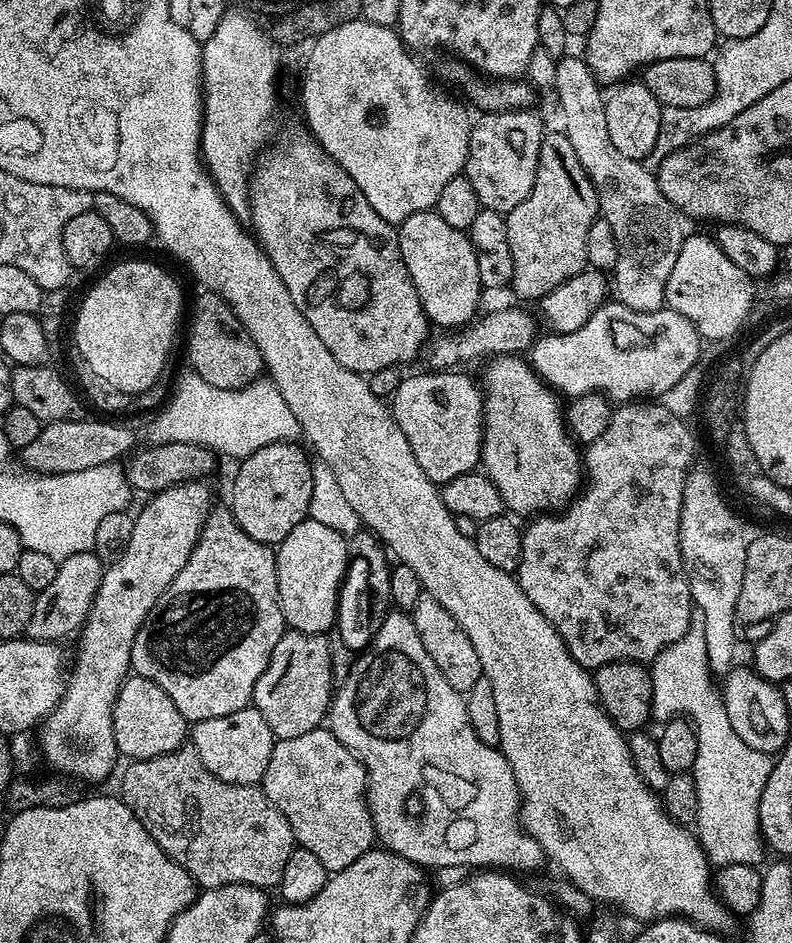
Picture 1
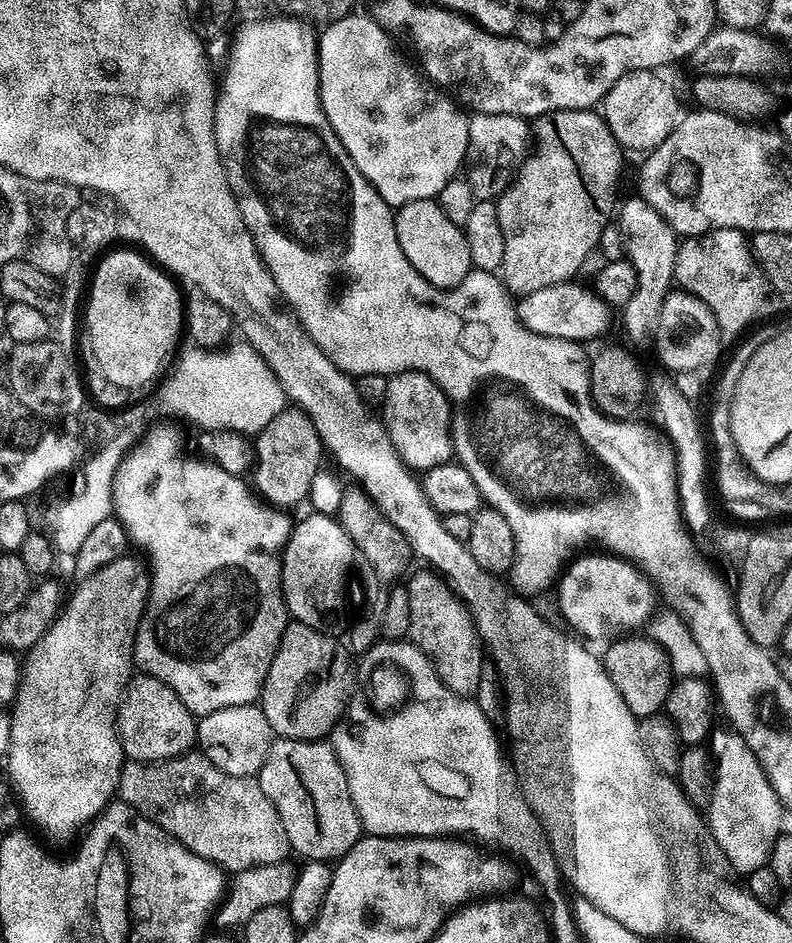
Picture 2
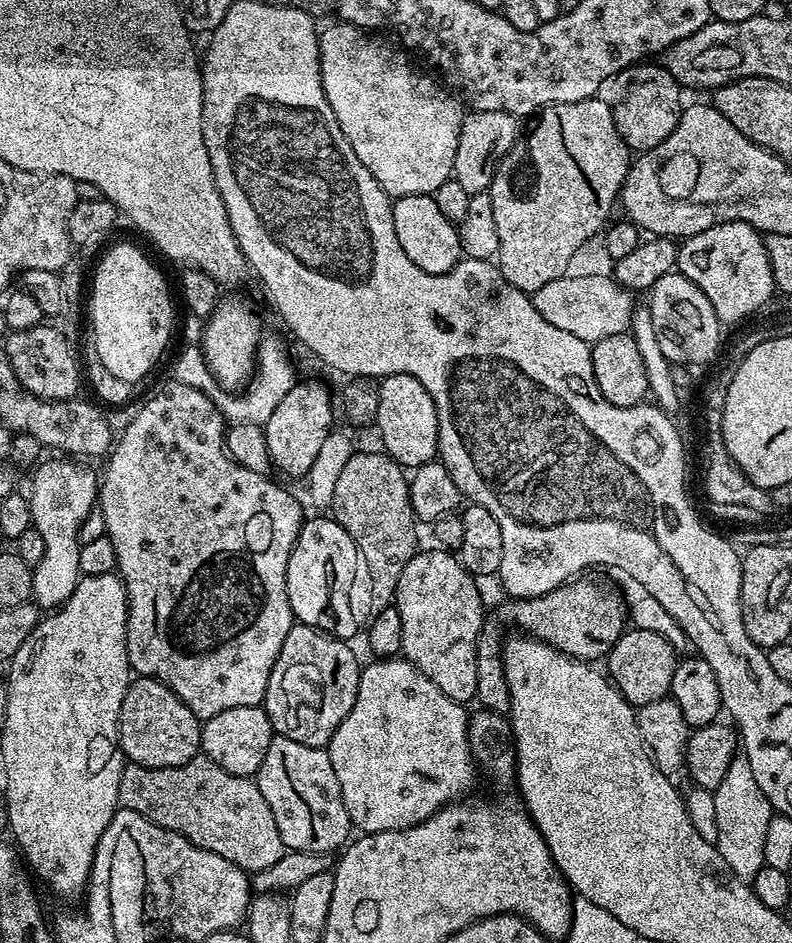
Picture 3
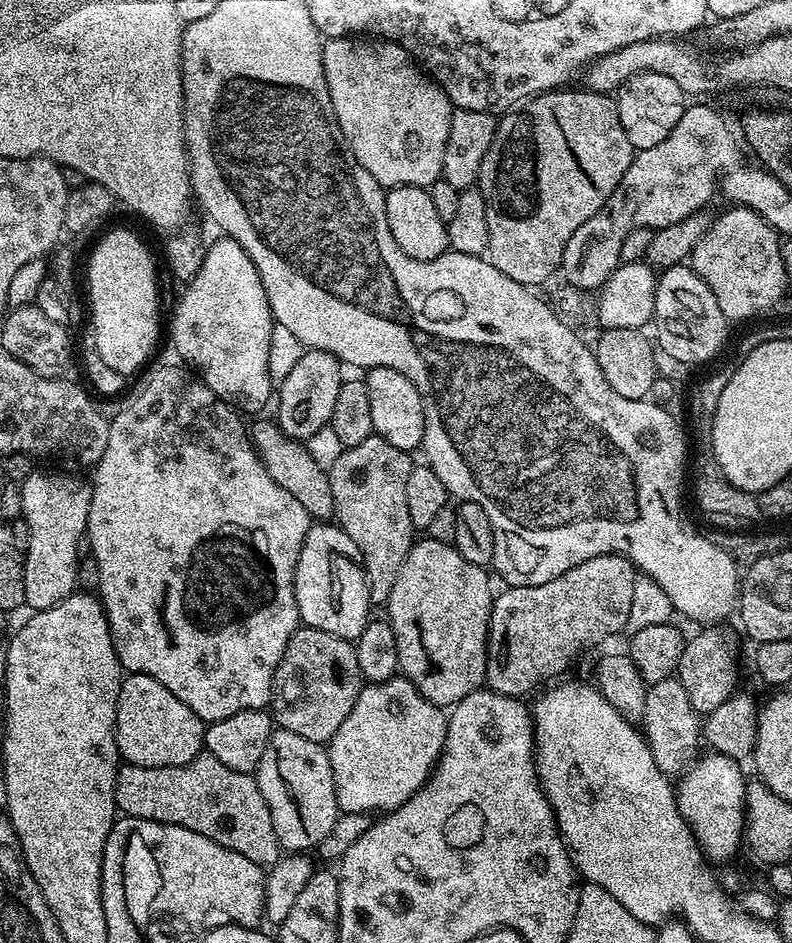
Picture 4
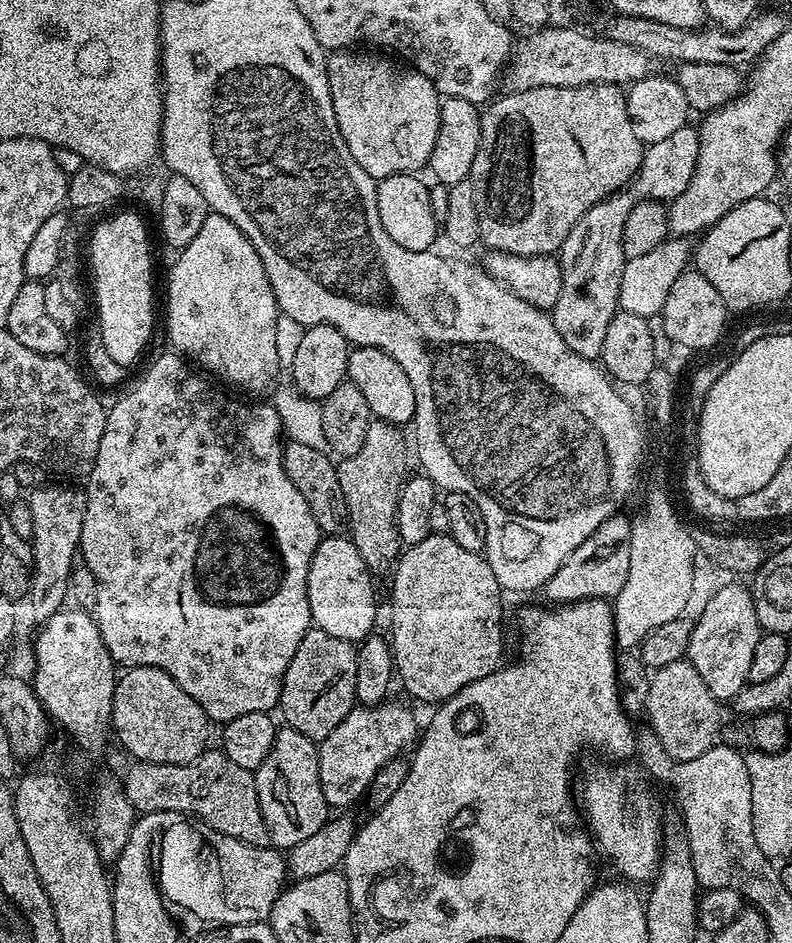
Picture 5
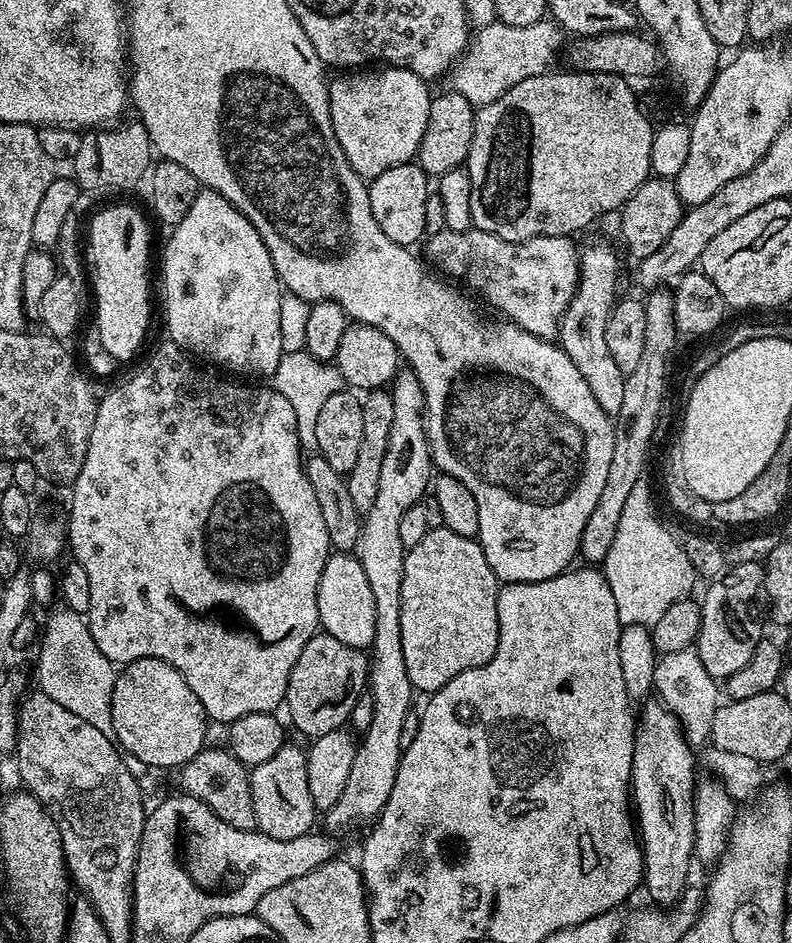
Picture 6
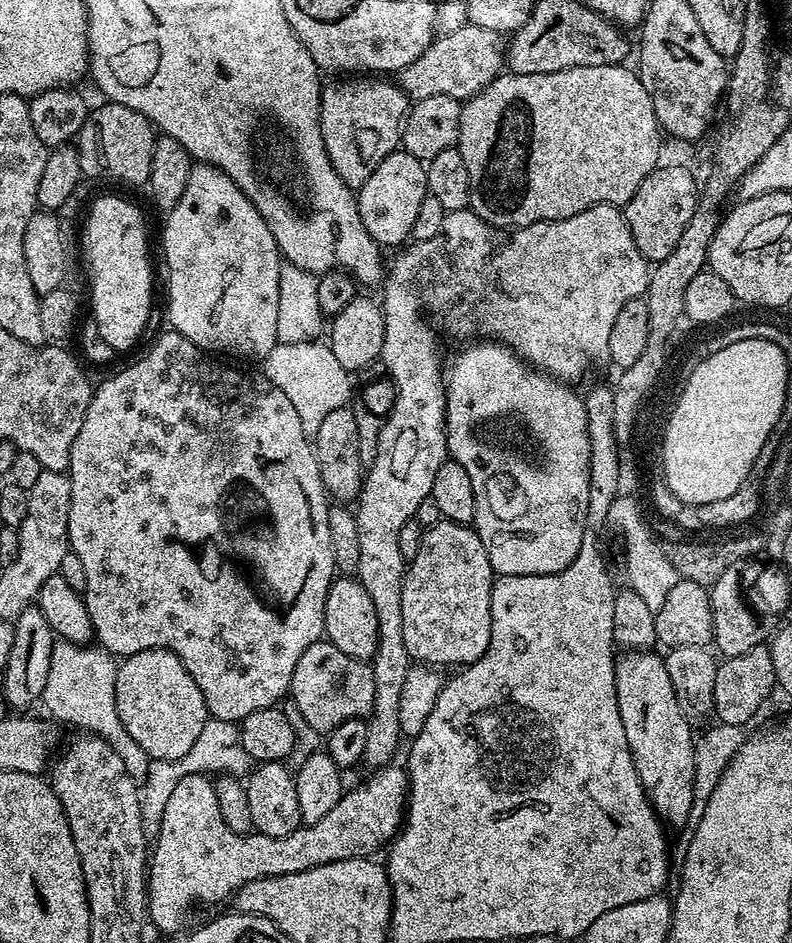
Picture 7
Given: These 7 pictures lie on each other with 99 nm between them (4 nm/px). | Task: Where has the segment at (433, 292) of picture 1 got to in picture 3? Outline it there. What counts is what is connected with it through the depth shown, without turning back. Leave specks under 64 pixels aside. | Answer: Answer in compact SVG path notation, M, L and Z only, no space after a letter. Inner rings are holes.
M410 194L399 197L391 205L394 218L394 234L398 234L398 246L406 250L406 258L426 270L426 274L446 274L462 258L460 233L457 225L448 221L442 210L438 210L435 195Z

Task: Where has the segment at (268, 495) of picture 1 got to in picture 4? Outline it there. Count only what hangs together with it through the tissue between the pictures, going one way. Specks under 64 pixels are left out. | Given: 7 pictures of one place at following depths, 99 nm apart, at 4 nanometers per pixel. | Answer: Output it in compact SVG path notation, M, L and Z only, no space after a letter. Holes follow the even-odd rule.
M310 348L304 351L302 358L294 362L290 374L279 381L278 395L274 400L276 425L290 438L307 442L318 430L329 427L334 414L334 402L338 399L338 390L345 382L346 372L337 356L326 350Z

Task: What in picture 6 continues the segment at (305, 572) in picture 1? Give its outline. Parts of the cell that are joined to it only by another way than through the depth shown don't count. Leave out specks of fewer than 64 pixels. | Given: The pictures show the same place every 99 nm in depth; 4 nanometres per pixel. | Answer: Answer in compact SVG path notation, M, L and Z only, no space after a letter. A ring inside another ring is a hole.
M337 551L329 555L318 582L316 601L320 628L327 635L338 638L338 642L346 642L346 646L371 649L374 642L374 593L370 590L370 581L366 579L366 570L362 570L359 555Z

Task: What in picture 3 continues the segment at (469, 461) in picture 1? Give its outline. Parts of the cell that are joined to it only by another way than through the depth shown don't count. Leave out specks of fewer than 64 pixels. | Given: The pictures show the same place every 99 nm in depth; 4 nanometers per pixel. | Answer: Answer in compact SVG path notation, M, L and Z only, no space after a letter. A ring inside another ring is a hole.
M389 374L379 381L379 386L374 428L380 431L383 451L405 470L433 463L438 456L438 410L426 386L418 378L410 378L410 374Z

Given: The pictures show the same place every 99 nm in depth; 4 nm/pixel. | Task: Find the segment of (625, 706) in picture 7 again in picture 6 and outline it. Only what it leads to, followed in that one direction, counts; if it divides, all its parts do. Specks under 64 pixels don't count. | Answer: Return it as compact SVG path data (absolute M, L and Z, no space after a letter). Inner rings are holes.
M649 698L643 703L635 717L635 724L630 800L634 805L638 839L644 849L642 884L645 889L648 887L653 905L672 906L689 886L688 871L694 863L695 794L698 783L696 760L692 757L694 749L684 737L678 718L659 699Z

